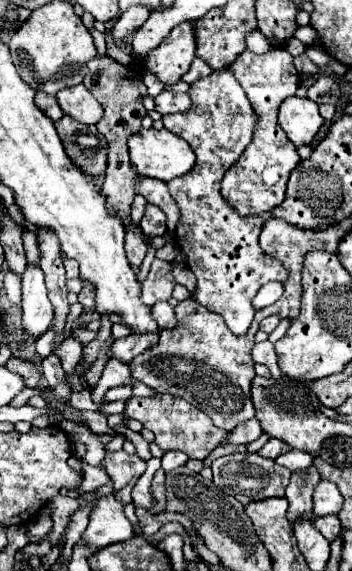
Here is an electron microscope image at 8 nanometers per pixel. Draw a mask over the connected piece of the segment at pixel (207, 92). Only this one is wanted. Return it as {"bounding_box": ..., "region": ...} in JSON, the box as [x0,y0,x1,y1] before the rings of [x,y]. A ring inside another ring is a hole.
{"bounding_box":[162,70,288,334],"region":[[[214,70],[210,76],[196,80],[190,86],[188,96],[192,98],[192,106],[186,112],[166,114],[162,118],[164,128],[182,136],[196,154],[194,168],[188,174],[168,182],[170,194],[176,200],[180,214],[182,214],[180,222],[176,226],[176,244],[184,252],[188,268],[196,274],[196,290],[192,294],[192,300],[196,300],[200,306],[208,308],[210,312],[220,314],[224,318],[226,326],[230,328],[230,332],[244,334],[254,320],[256,310],[252,306],[252,298],[258,294],[258,290],[268,282],[288,280],[288,272],[278,270],[280,264],[276,260],[268,258],[258,246],[258,236],[264,226],[266,214],[242,218],[224,202],[222,194],[220,194],[220,182],[222,182],[224,172],[240,158],[240,154],[244,152],[244,148],[252,140],[254,126],[256,126],[256,114],[252,112],[252,106],[246,98],[244,90],[240,88],[240,84],[234,80],[234,76],[228,76],[228,70]]]}

